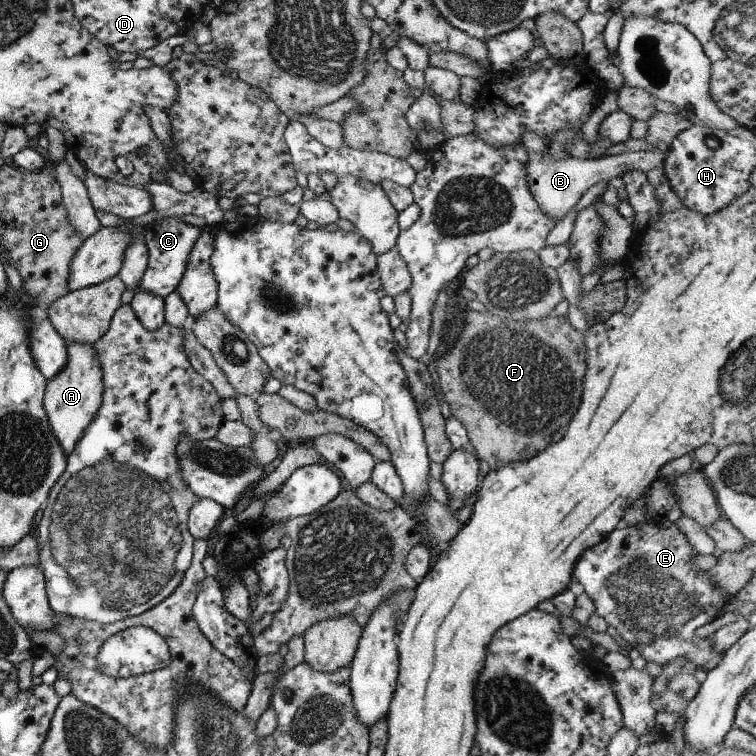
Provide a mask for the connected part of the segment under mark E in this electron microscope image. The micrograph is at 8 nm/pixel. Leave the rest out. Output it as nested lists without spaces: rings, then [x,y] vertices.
[[[645,521],[641,528],[620,526],[598,544],[585,548],[573,564],[571,578],[583,587],[584,594],[594,605],[595,614],[603,618],[607,627],[615,628],[626,643],[637,648],[643,660],[655,662],[661,668],[675,658],[683,658],[684,670],[693,672],[694,668],[699,668],[707,672],[721,660],[721,655],[713,652],[709,639],[699,641],[695,638],[695,629],[721,614],[729,597],[723,590],[711,586],[707,571],[696,572],[697,568],[691,564],[691,558],[696,555],[675,523],[665,521],[657,526],[652,521]]]

